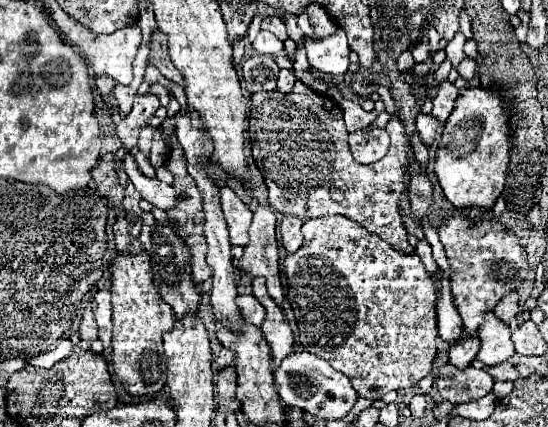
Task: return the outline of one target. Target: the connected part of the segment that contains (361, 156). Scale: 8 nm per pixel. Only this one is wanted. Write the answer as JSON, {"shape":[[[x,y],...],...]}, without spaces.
{"shape":[[[370,127],[366,131],[350,133],[350,151],[354,155],[354,161],[362,165],[370,165],[382,159],[388,147],[390,147],[390,137],[384,129]]]}

